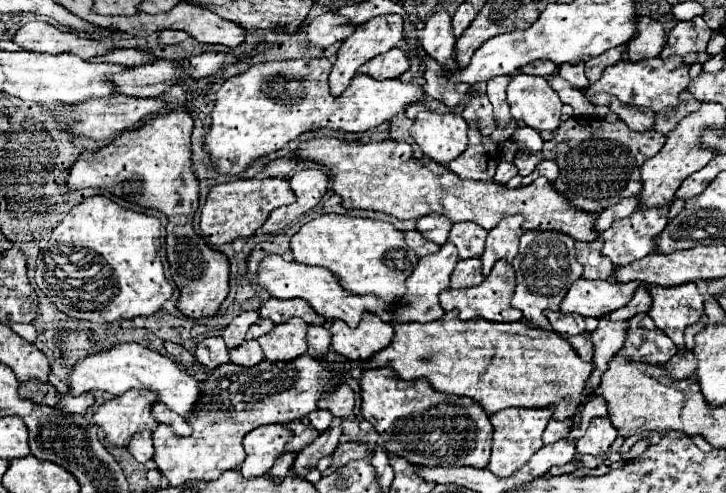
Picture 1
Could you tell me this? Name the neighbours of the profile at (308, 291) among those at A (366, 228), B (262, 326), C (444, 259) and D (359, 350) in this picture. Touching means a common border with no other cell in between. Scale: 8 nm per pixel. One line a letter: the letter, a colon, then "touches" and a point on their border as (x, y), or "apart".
A: touches (342, 285)
B: apart
C: touches (394, 313)
D: touches (361, 320)

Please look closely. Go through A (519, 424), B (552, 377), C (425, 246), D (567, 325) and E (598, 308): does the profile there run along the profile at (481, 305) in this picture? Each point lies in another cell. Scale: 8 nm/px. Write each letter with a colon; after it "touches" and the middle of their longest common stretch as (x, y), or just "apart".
A: apart
B: touches (481, 318)
C: apart
D: apart
E: apart

